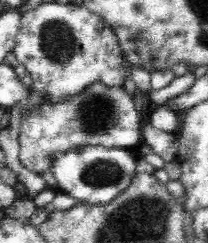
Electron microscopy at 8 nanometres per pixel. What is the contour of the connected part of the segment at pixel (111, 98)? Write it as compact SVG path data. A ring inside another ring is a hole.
M96 80L95 83L91 83L88 87L85 87L83 91L76 92L75 95L68 96L67 99L59 99L65 100L65 103L59 103L59 105L41 105L41 111L43 111L43 115L25 115L25 117L21 117L21 137L19 137L19 143L21 143L21 153L18 154L19 159L23 161L23 165L29 169L29 171L33 171L33 173L41 173L41 171L47 171L49 169L49 157L59 157L61 154L67 153L67 151L73 149L83 149L85 146L103 146L106 148L121 148L128 149L131 148L139 148L143 143L142 139L142 120L149 119L150 111L156 105L150 102L150 105L147 106L146 117L141 118L138 115L137 109L135 109L135 101L133 100L133 94L129 92L127 86L124 87L107 87L105 83L102 83L102 80Z

